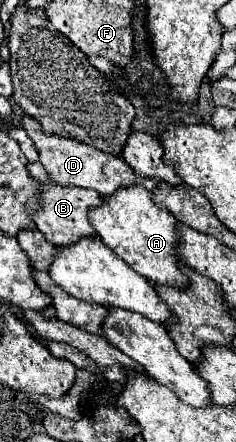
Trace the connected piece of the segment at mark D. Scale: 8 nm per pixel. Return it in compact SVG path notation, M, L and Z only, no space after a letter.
M22 116L22 124L24 124L24 130L30 134L30 138L34 140L34 146L38 148L38 154L40 154L40 162L50 172L54 182L58 182L62 186L92 188L98 194L102 194L104 198L112 196L118 188L126 188L126 186L134 186L134 184L144 186L148 192L154 192L156 180L134 176L134 170L126 164L126 160L112 156L112 154L106 154L106 152L98 152L96 148L82 144L82 142L76 142L76 140L70 140L70 138L44 134L40 124L30 116Z

